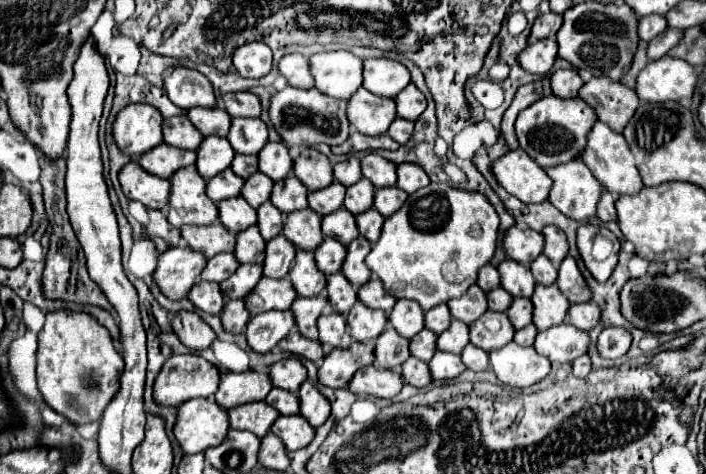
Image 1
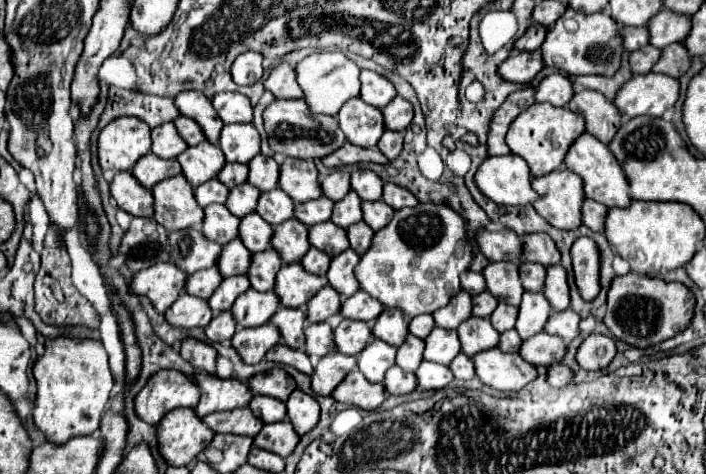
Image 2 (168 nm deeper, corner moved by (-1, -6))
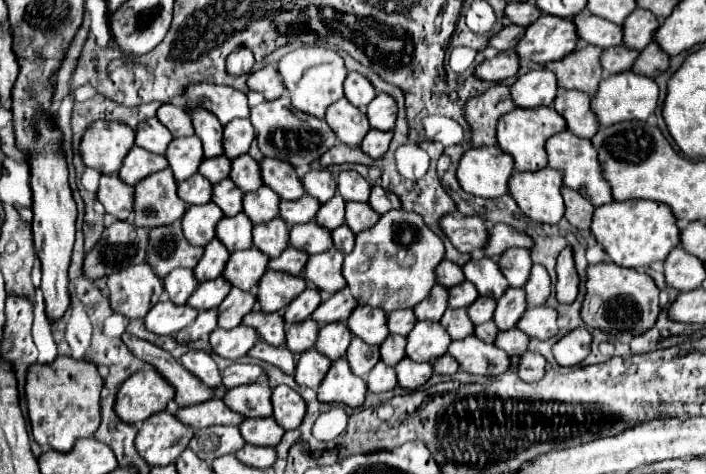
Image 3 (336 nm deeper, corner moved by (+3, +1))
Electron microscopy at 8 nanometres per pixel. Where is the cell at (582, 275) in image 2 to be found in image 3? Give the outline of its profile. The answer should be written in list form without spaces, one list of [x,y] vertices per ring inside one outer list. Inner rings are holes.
[[[566,247],[558,255],[554,293],[556,293],[558,303],[572,303],[578,295],[578,275],[576,275],[576,269],[574,269],[574,259],[572,259],[570,247]]]

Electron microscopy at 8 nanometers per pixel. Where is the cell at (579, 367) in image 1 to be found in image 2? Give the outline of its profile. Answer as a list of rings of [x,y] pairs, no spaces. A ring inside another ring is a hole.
[[[564,364],[550,366],[550,372],[548,372],[548,382],[550,382],[550,386],[554,386],[554,388],[564,388],[564,386],[568,386],[572,380],[574,380],[574,372],[572,372],[568,366],[564,366]]]

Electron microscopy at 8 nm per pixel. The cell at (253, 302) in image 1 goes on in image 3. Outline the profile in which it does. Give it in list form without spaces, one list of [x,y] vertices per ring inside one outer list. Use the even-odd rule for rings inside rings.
[[[232,287],[226,299],[218,305],[218,327],[222,329],[234,329],[240,325],[242,317],[252,311],[256,303],[256,295],[242,291],[238,287]]]

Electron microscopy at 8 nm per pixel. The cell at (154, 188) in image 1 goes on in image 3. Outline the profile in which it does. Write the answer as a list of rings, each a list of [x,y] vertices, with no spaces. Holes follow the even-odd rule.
[[[102,175],[96,197],[104,205],[106,213],[110,213],[112,217],[120,221],[130,219],[134,205],[134,191],[130,185],[122,183],[118,175]]]

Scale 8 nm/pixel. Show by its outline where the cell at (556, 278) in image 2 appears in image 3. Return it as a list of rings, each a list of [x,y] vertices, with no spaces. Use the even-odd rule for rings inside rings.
[[[542,265],[532,267],[530,277],[524,285],[524,291],[526,291],[526,303],[530,307],[532,305],[544,305],[546,297],[552,293],[552,283],[550,283],[550,277]]]

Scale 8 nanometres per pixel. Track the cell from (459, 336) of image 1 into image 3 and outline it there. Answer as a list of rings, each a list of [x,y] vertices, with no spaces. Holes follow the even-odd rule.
[[[418,321],[406,339],[406,357],[414,361],[434,361],[444,355],[448,345],[452,343],[450,335],[440,323],[426,321]]]

